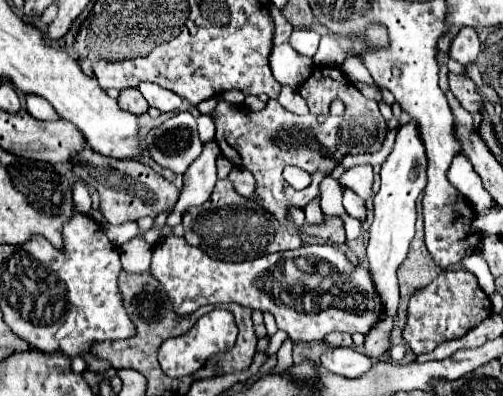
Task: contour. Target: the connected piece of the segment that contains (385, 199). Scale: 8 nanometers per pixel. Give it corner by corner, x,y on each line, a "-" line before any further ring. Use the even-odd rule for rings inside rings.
413,123
403,125
397,133
395,147
381,169
381,189
373,201
373,223
369,229
369,243
367,243
367,259
369,271
375,279
381,303
385,307
383,319
367,333
365,353
369,357
381,357
389,349
389,333
393,329
393,319
397,315
399,305
399,285
397,285
397,267
407,257
411,239
415,235
415,199
425,189
427,183
427,157
423,151
423,143
419,139
419,131
415,131

